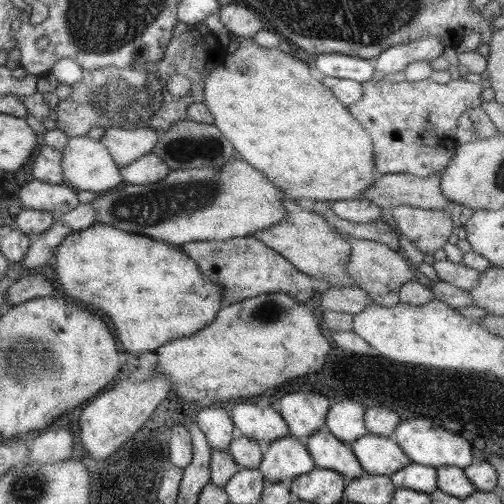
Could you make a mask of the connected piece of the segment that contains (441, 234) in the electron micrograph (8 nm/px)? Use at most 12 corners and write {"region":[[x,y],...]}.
{"region":[[391,208],[399,232],[433,254],[456,230],[448,208]]}

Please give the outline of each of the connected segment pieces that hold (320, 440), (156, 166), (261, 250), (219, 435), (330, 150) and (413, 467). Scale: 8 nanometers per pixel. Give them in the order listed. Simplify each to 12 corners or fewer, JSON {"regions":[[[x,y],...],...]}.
{"regions":[[[322,428],[307,437],[315,467],[365,474],[349,444]],[[149,152],[120,168],[123,184],[145,185],[170,169]],[[253,236],[179,249],[223,307],[265,293],[306,303],[314,278]],[[223,408],[195,422],[211,450],[228,450],[234,424]],[[253,39],[203,80],[213,124],[288,198],[353,200],[367,131]],[[410,462],[389,475],[395,488],[432,493],[436,469]]]}

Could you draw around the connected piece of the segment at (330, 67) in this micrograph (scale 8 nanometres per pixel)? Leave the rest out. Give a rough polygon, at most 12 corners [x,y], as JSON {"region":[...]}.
{"region":[[340,52],[317,54],[313,64],[323,76],[369,80],[369,59]]}

